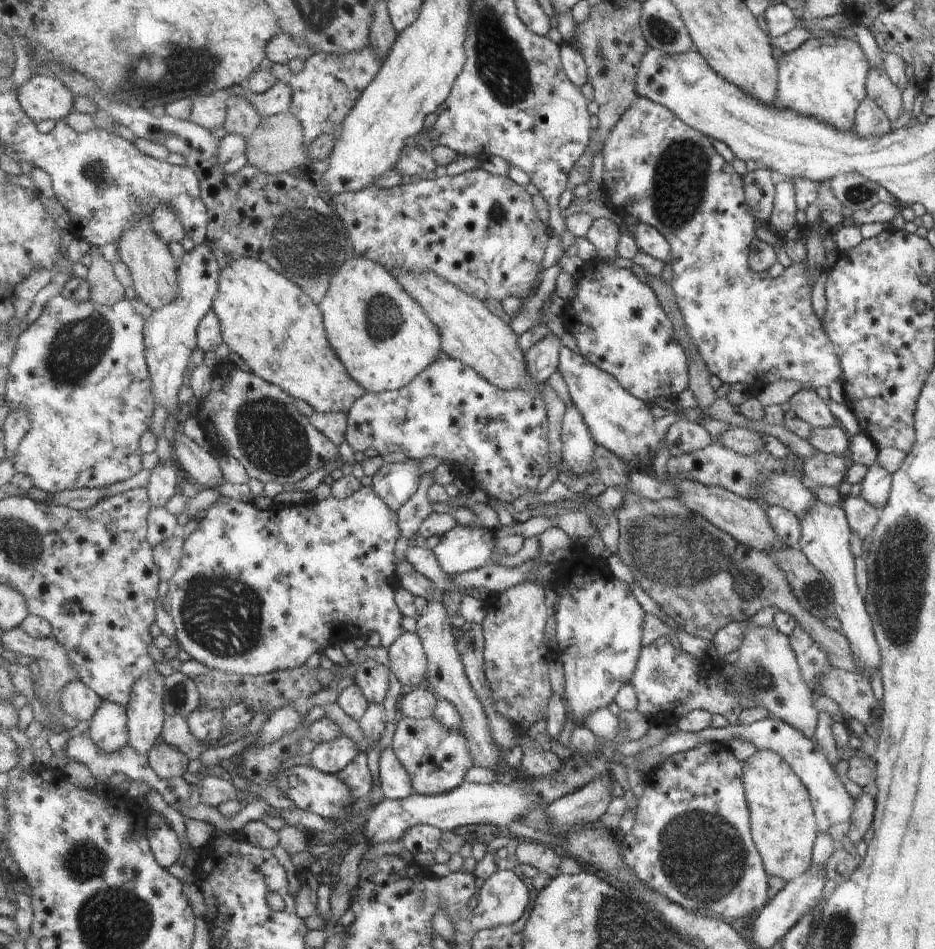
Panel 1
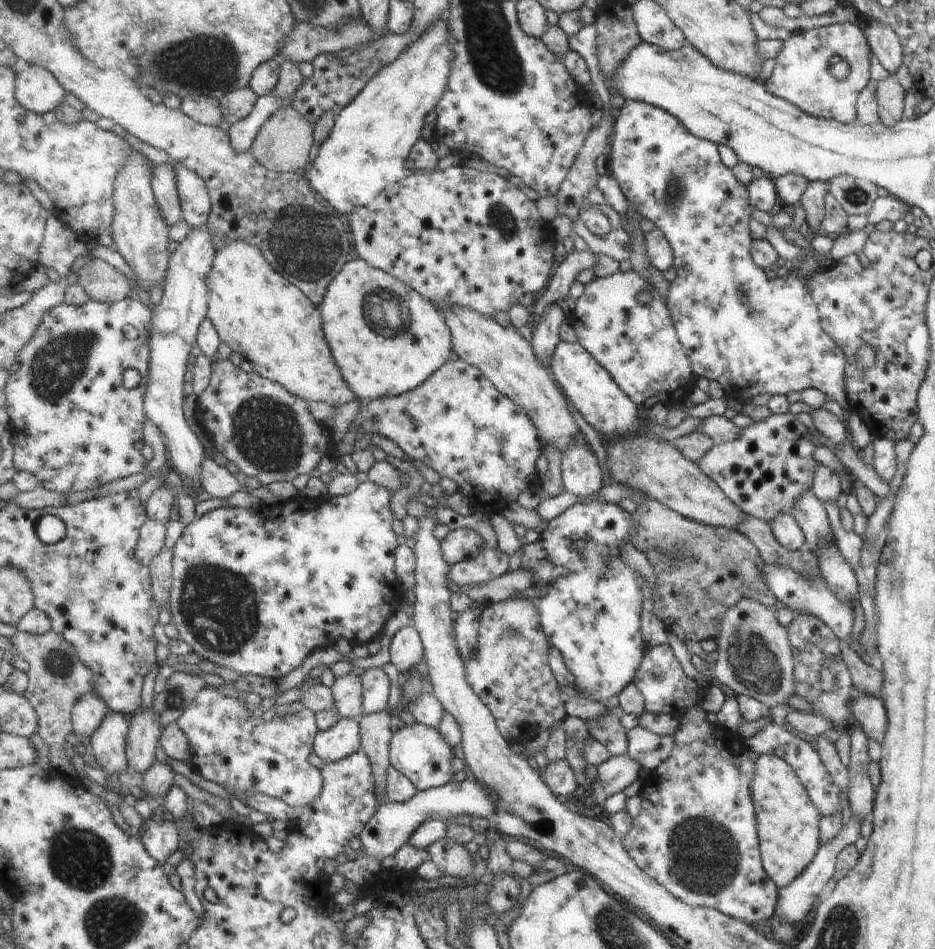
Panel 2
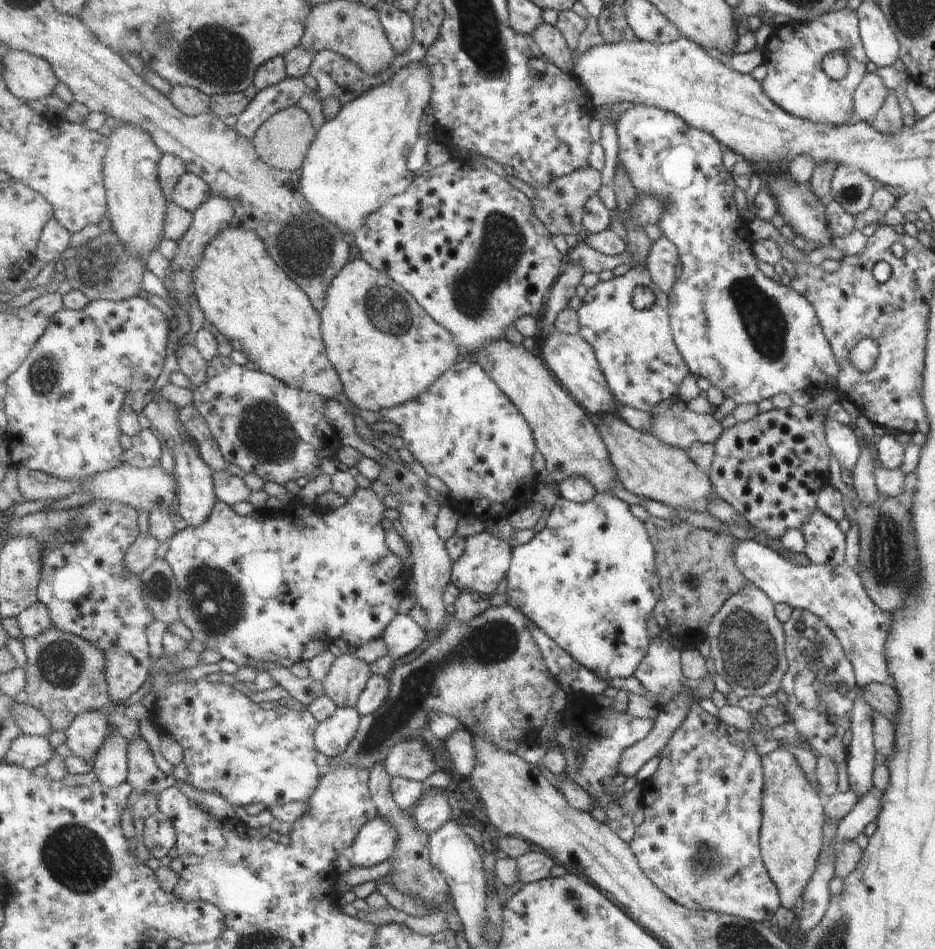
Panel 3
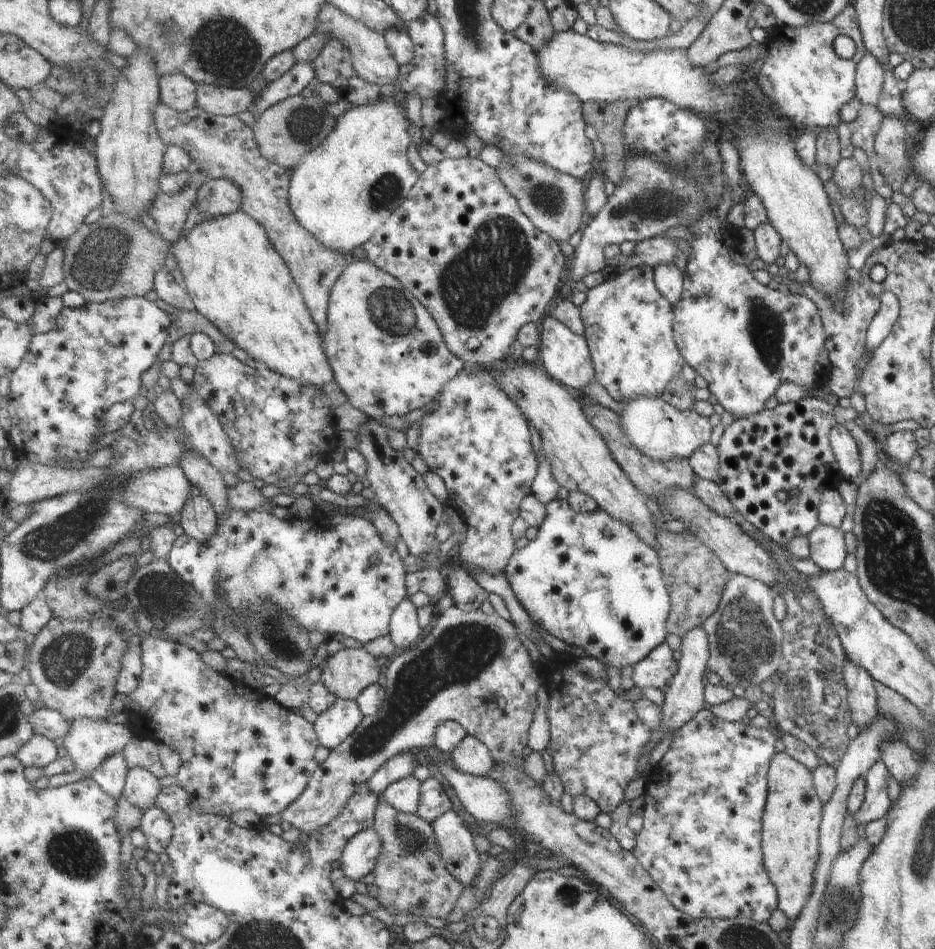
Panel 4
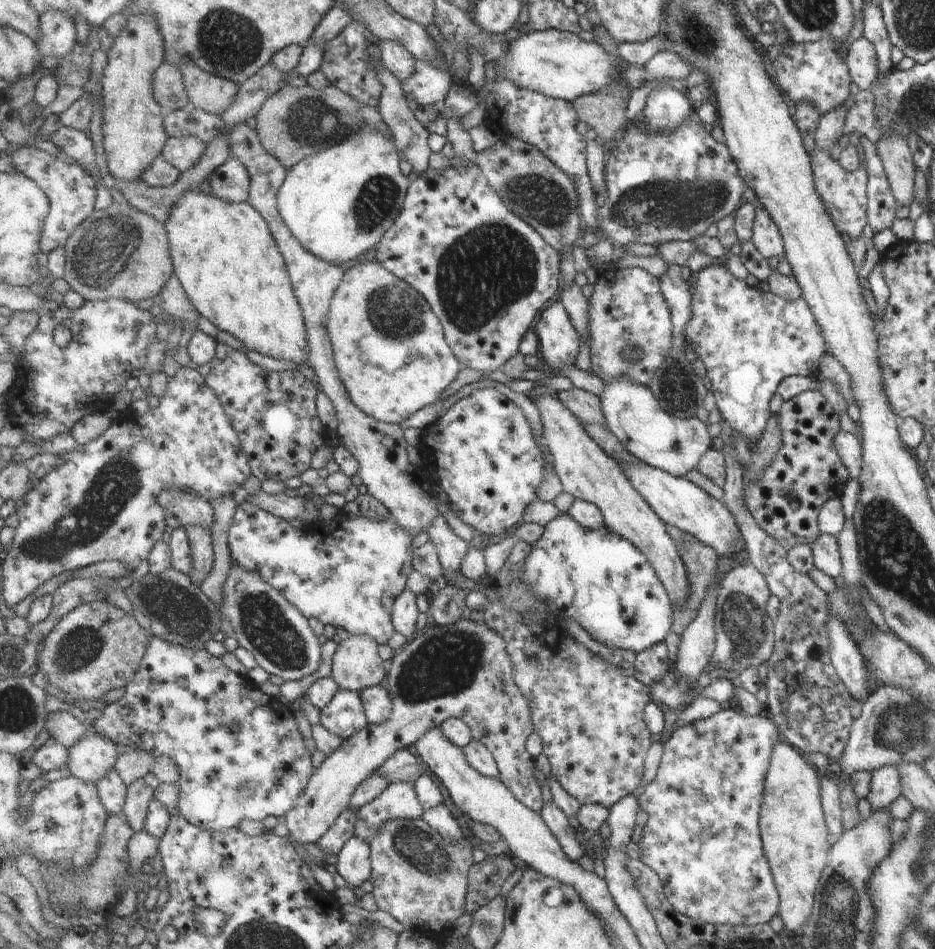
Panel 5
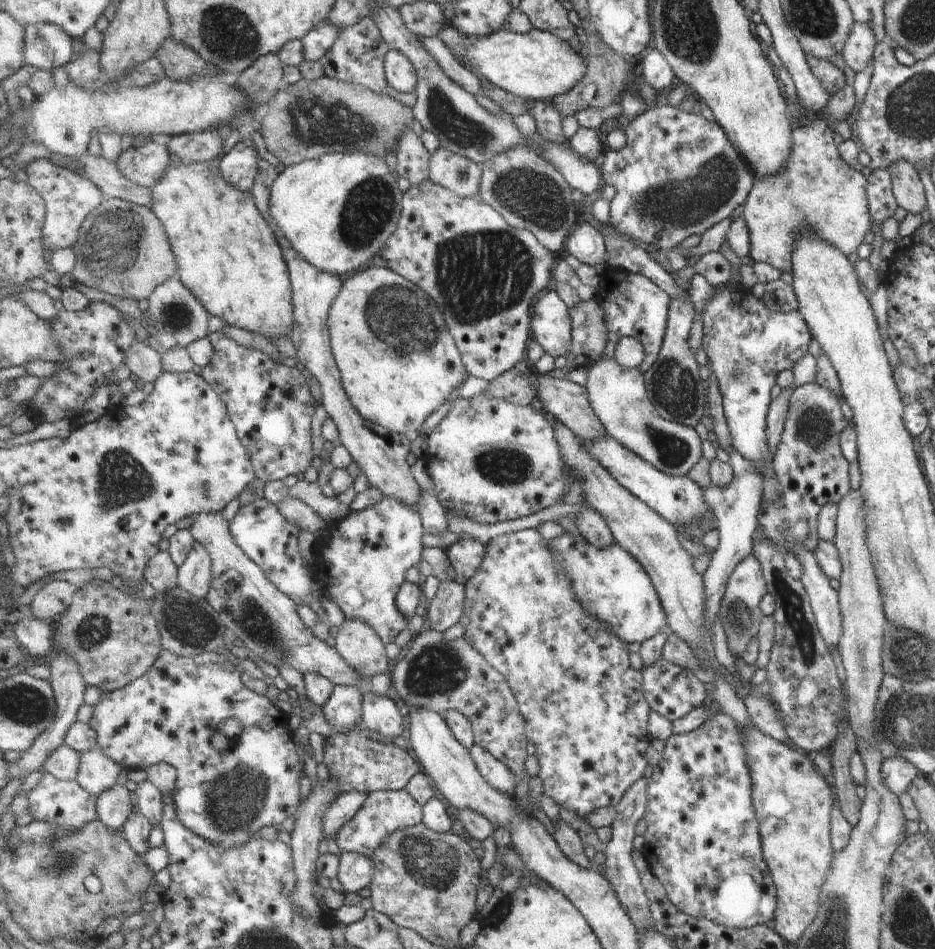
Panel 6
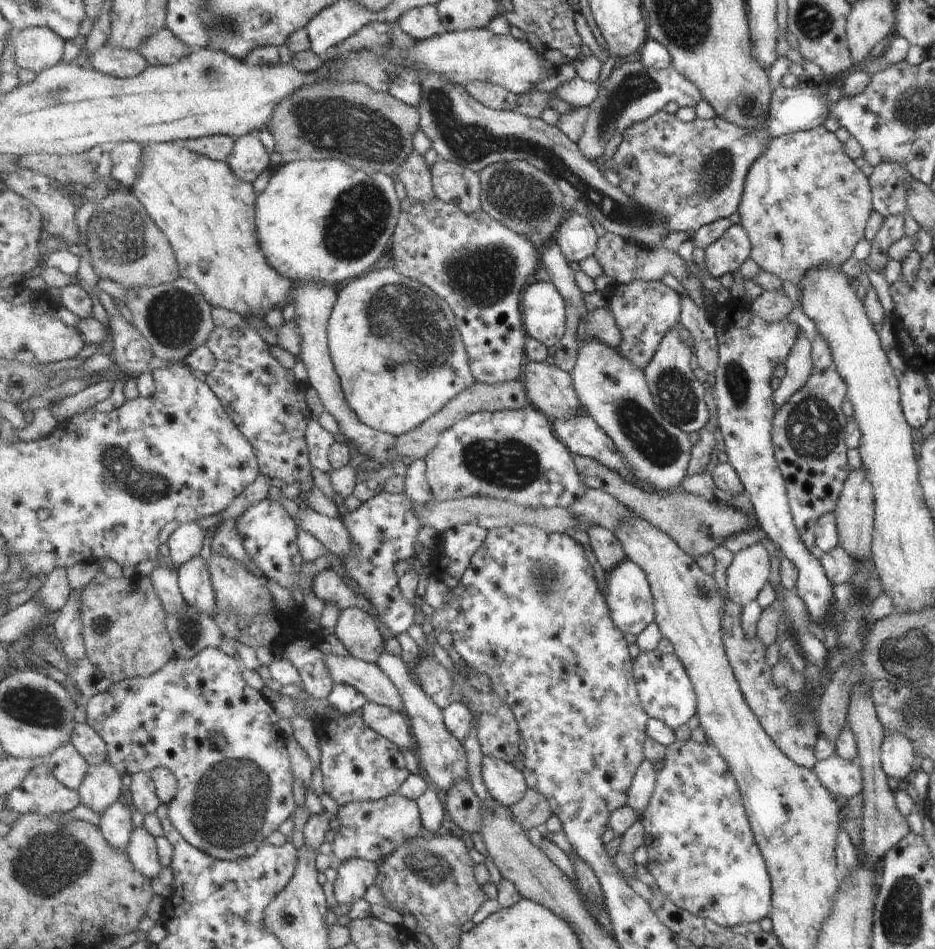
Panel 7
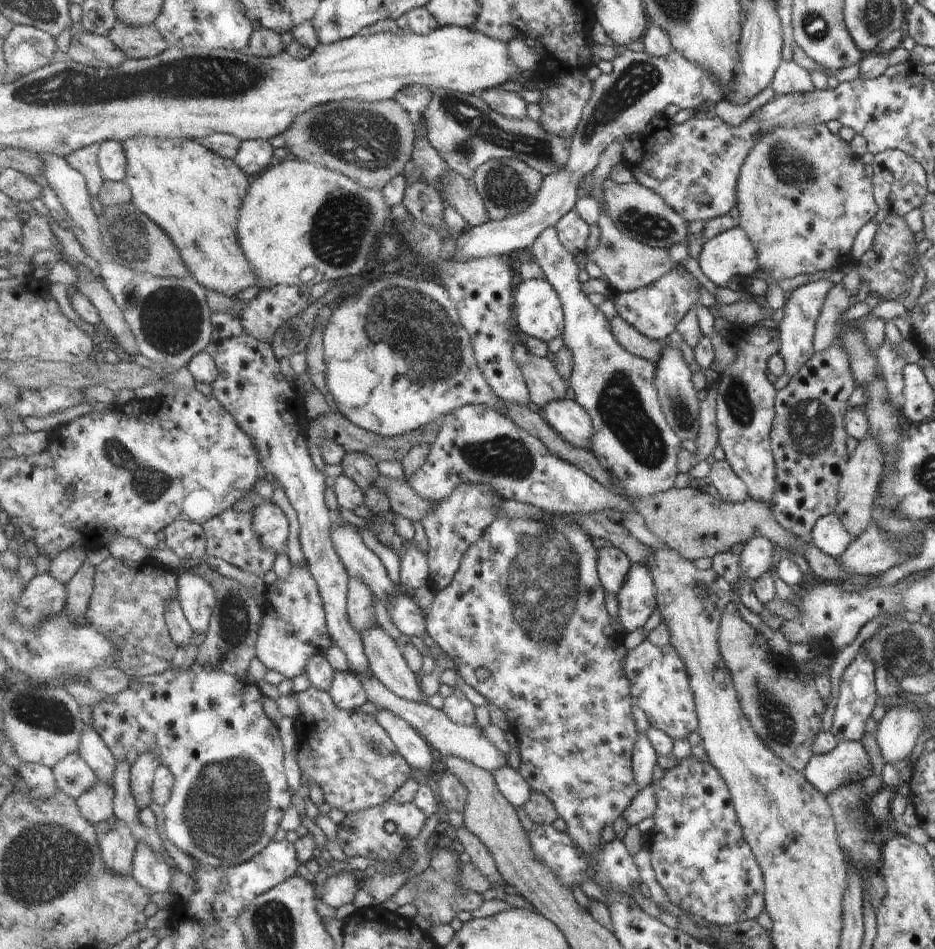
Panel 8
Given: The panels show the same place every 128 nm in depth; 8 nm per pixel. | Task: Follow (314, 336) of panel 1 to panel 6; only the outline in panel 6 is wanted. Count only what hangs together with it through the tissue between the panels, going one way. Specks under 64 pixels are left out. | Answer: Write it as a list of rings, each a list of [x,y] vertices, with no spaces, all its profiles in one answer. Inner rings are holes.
[[[170,156],[167,174],[163,176],[163,180],[161,180],[159,184],[151,186],[153,198],[155,198],[155,204],[153,204],[151,210],[153,210],[155,216],[161,220],[162,225],[170,236],[171,247],[173,248],[175,257],[178,259],[179,281],[183,282],[183,284],[203,302],[203,306],[209,310],[209,313],[212,316],[219,316],[219,318],[222,318],[229,325],[243,328],[243,330],[249,330],[249,332],[253,332],[255,336],[265,336],[265,338],[269,338],[273,344],[279,344],[281,338],[291,339],[291,334],[293,334],[293,322],[295,321],[293,290],[289,266],[287,265],[286,259],[283,257],[282,247],[279,245],[276,236],[274,235],[274,231],[267,223],[265,216],[261,214],[259,208],[256,206],[254,195],[251,192],[237,190],[233,184],[227,182],[227,178],[223,178],[219,166],[215,167],[209,163],[211,162],[183,162],[181,158],[175,160],[173,156]]]

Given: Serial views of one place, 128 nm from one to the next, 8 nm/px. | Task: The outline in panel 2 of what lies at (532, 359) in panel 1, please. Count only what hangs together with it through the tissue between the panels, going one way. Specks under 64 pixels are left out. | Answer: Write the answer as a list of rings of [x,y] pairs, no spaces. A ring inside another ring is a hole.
[[[558,303],[551,305],[551,308],[543,315],[543,318],[537,323],[533,330],[532,346],[538,361],[551,371],[554,359],[555,349],[561,342],[559,330],[563,320],[567,320],[564,310]]]

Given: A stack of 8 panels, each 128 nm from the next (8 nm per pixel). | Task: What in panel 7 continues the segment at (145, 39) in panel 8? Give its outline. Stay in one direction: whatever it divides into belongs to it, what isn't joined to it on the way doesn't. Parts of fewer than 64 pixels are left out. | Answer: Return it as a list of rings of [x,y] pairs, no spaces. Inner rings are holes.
[[[169,28],[152,34],[139,52],[151,67],[174,65],[193,54],[192,48]]]

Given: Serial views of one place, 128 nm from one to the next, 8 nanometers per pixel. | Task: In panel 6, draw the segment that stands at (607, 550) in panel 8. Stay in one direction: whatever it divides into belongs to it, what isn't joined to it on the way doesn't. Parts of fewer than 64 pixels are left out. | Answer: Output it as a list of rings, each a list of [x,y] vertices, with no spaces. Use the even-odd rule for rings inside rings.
[[[583,508],[583,512],[577,514],[576,526],[581,535],[597,548],[607,548],[615,544],[614,535],[611,533],[605,520],[593,509]]]

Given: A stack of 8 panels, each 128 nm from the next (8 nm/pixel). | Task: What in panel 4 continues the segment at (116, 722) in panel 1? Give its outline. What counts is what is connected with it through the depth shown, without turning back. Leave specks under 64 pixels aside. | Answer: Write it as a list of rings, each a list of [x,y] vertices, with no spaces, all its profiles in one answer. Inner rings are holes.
[[[123,750],[107,758],[89,776],[95,779],[95,782],[98,782],[99,786],[102,786],[102,789],[107,791],[107,794],[119,800],[120,796],[124,794],[129,768],[130,766]]]

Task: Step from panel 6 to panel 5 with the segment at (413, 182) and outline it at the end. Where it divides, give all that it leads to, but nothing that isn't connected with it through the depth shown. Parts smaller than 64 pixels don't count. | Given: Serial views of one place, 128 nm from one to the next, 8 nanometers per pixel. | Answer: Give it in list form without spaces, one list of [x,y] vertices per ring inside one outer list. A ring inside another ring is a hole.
[[[381,60],[381,65],[376,68],[376,75],[379,82],[383,85],[382,97],[378,110],[393,134],[394,142],[402,156],[412,165],[415,172],[423,174],[430,167],[431,148],[429,148],[429,131],[417,120],[415,113],[411,110],[409,102],[404,95],[403,83],[397,78]]]

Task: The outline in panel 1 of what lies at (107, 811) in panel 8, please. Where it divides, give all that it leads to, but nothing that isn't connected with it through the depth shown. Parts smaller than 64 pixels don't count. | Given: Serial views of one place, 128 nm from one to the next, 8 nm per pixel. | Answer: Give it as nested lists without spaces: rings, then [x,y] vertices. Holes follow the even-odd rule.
[[[80,678],[67,683],[60,696],[62,712],[78,722],[91,722],[103,699]]]

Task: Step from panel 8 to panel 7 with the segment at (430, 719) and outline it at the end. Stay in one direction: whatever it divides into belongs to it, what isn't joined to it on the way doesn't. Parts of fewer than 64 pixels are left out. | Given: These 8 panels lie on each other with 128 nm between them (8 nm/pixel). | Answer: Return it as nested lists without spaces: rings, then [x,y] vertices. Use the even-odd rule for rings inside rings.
[[[324,656],[325,664],[335,683],[348,684],[361,691],[369,701],[391,707],[405,715],[404,700],[393,681],[375,663],[354,656]]]

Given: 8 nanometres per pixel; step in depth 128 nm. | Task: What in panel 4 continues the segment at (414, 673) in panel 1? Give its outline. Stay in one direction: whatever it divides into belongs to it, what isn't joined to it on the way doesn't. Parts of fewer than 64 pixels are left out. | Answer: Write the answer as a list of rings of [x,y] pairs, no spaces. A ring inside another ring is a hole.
[[[411,600],[403,601],[395,609],[390,620],[390,634],[399,651],[406,650],[416,644],[423,634],[423,628],[419,626],[417,608]]]

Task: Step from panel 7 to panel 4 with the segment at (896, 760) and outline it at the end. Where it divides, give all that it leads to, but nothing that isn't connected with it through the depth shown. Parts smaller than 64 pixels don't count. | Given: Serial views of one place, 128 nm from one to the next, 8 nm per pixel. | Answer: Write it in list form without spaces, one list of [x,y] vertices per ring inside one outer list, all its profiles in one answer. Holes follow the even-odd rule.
[[[875,761],[863,774],[865,794],[857,812],[852,814],[856,825],[867,824],[888,814],[891,802],[885,784],[887,775],[887,769],[881,761]]]

